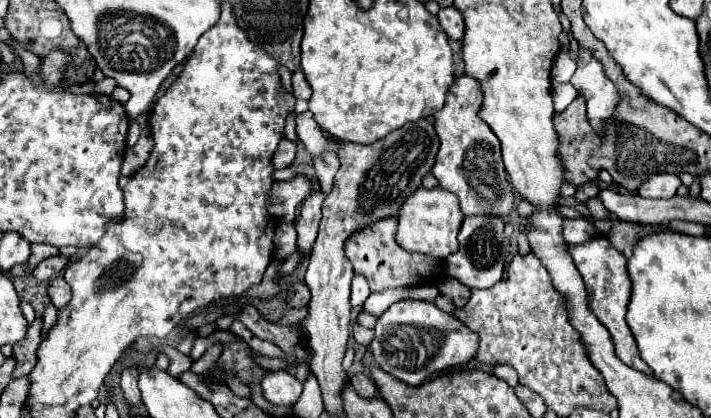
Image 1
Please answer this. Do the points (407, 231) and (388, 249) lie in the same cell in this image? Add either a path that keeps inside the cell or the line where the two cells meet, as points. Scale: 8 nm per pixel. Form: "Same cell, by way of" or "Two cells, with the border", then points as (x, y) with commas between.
Two cells, with the border (397, 218), (398, 227), (395, 239), (398, 246), (401, 246), (408, 252), (427, 254), (436, 258), (436, 260), (443, 261)

